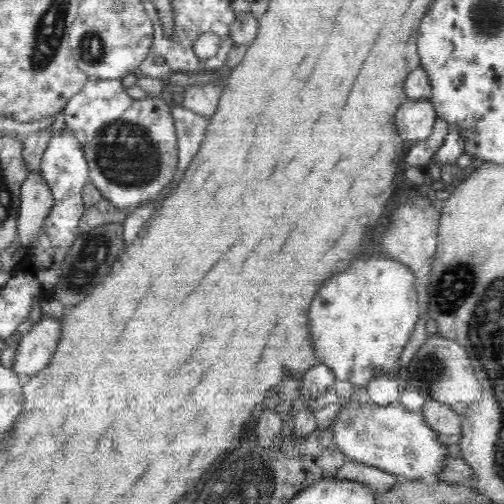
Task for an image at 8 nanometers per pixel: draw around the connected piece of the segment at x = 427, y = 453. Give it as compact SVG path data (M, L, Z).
M350 402L344 406L344 410L340 410L340 418L336 420L336 424L338 426L336 426L335 448L338 448L343 456L395 475L402 474L408 480L433 481L433 477L444 470L446 458L449 456L448 450L442 445L443 439L431 430L421 410L410 411L402 408L400 404L378 405Z

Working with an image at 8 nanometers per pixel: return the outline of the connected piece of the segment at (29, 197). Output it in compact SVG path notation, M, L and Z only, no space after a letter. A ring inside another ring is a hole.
M30 172L21 185L20 212L17 222L18 246L28 248L41 230L53 205L53 194L41 172Z

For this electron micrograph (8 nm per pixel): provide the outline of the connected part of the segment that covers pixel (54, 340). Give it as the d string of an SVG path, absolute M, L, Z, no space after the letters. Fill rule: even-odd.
M44 315L33 328L24 335L17 347L13 370L18 376L35 376L46 367L60 340L62 320Z

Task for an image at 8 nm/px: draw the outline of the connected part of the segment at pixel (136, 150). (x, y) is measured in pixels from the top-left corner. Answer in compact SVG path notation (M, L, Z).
M89 77L86 81L84 88L80 93L75 94L73 98L67 103L67 106L63 110L63 119L68 130L71 130L78 142L83 146L83 153L85 154L85 161L89 168L89 182L91 182L99 191L102 197L109 199L112 203L111 209L114 211L126 211L134 210L136 206L154 201L158 199L158 196L168 188L170 182L172 182L172 176L176 174L177 166L179 163L179 150L177 145L177 132L175 129L174 117L172 117L172 111L170 111L169 101L166 97L147 97L142 100L134 100L130 98L125 86L122 85L121 79L102 79L97 77Z

